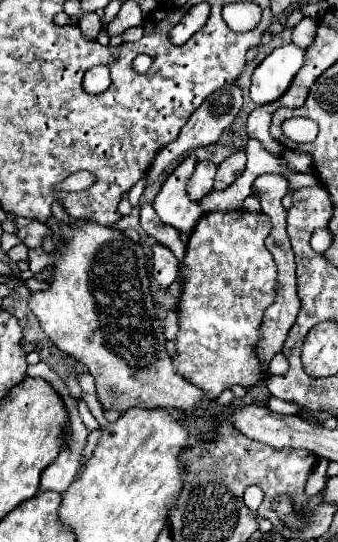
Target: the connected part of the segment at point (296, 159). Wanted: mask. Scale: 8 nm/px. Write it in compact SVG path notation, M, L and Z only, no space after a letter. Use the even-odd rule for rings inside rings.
M284 150L284 156L288 160L288 164L296 170L296 172L308 172L308 156L302 152L294 152L294 150Z

